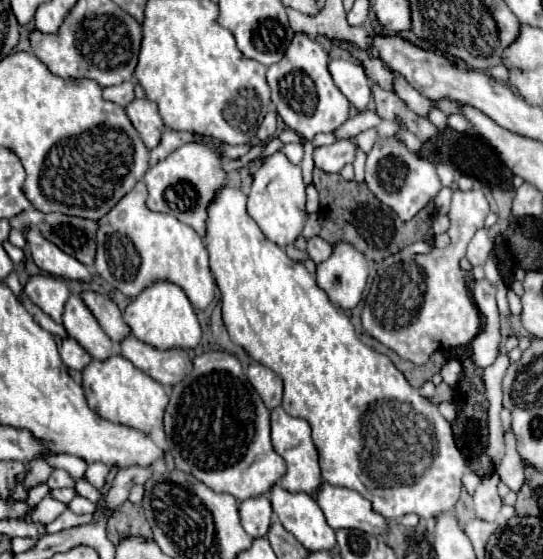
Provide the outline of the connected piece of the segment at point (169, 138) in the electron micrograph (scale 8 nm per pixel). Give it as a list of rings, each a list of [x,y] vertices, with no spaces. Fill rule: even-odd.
[[[165,131],[163,133],[163,137],[161,137],[161,143],[151,151],[151,165],[155,165],[157,161],[161,161],[161,159],[165,159],[171,151],[175,151],[177,147],[181,147],[181,145],[185,145],[185,143],[189,143],[189,141],[201,141],[201,143],[205,143],[199,135],[195,135],[195,133],[183,133],[183,131]]]

